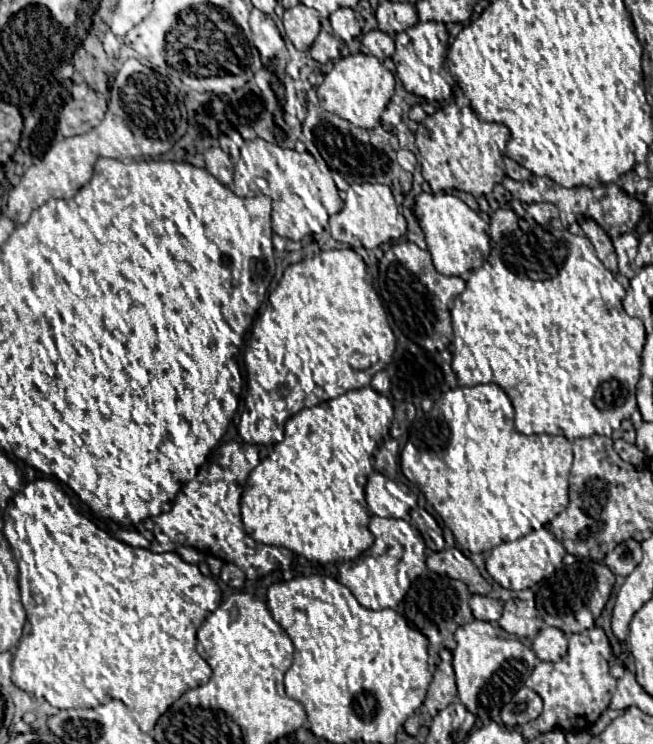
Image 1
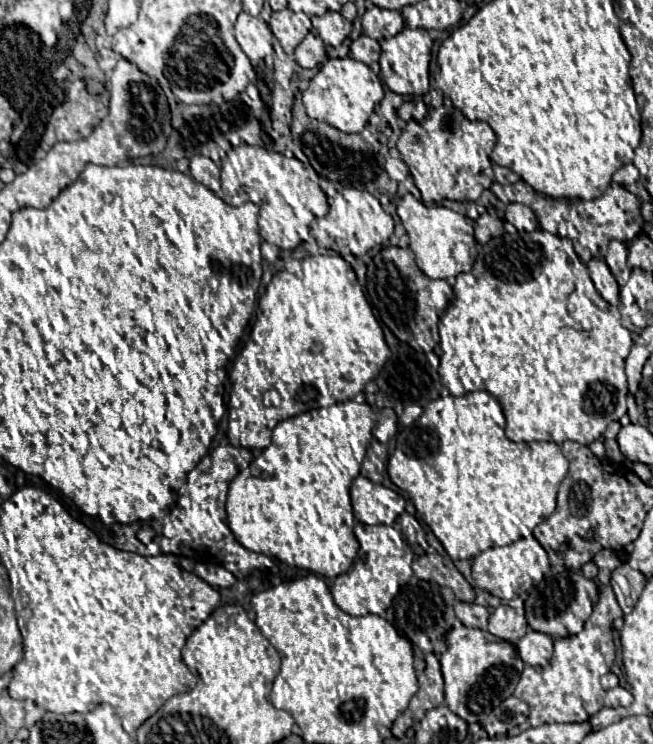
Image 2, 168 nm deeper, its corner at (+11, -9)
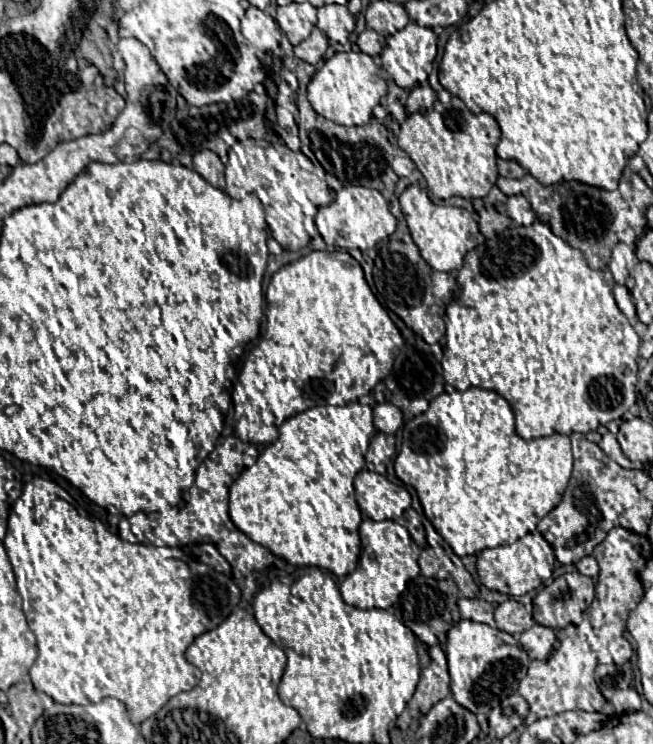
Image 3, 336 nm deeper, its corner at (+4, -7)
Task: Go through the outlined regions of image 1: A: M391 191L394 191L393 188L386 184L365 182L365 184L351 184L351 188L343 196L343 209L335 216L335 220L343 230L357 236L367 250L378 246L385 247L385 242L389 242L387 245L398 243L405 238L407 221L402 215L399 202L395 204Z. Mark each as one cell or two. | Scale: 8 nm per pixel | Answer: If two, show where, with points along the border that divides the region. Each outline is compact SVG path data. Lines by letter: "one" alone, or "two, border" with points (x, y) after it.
A: one

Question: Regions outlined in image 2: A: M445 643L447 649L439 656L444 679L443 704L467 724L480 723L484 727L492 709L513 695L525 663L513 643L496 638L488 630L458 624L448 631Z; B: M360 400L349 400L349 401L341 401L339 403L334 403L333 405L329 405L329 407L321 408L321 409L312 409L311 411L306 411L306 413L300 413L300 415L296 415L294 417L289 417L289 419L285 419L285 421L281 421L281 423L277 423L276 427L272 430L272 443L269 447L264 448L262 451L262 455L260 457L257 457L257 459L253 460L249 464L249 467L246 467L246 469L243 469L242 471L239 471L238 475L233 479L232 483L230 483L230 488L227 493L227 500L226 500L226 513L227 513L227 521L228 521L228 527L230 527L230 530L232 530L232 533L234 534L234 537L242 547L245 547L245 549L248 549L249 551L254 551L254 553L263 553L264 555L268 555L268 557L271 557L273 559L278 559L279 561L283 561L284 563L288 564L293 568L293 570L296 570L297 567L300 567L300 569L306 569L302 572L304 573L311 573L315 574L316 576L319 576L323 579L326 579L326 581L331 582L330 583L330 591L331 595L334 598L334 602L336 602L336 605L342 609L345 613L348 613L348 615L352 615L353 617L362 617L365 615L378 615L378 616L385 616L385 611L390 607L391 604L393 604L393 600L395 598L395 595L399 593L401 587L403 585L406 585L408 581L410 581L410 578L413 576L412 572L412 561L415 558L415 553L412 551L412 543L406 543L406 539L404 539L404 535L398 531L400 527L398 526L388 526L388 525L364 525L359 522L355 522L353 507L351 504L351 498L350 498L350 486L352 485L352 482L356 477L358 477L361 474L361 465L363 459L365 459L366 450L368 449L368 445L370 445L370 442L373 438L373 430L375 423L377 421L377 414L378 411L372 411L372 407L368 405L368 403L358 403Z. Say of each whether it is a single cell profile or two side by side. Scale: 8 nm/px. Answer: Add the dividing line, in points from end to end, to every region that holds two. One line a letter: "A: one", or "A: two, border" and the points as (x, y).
A: one
B: two, border (356, 523), (353, 526), (353, 534), (359, 543), (359, 549), (349, 567), (331, 582)

